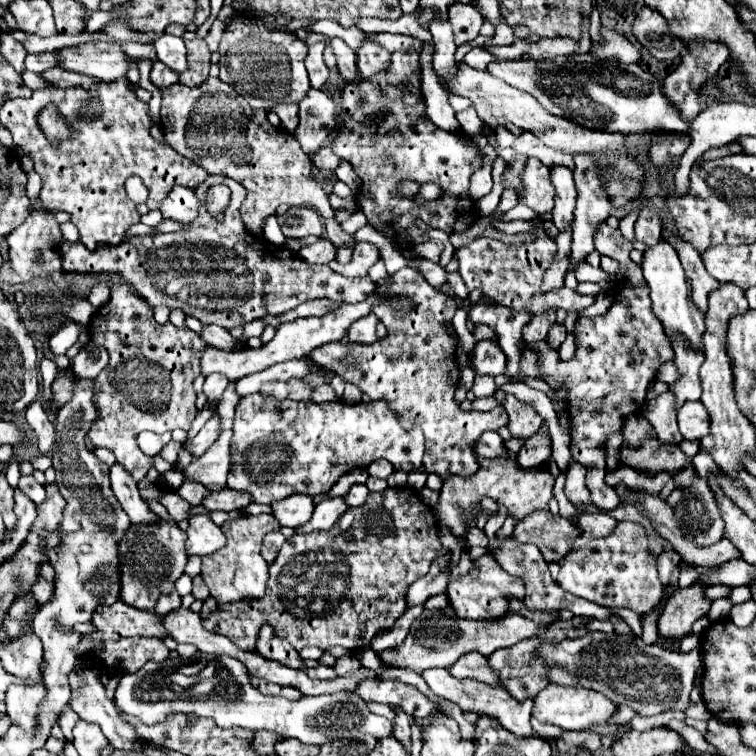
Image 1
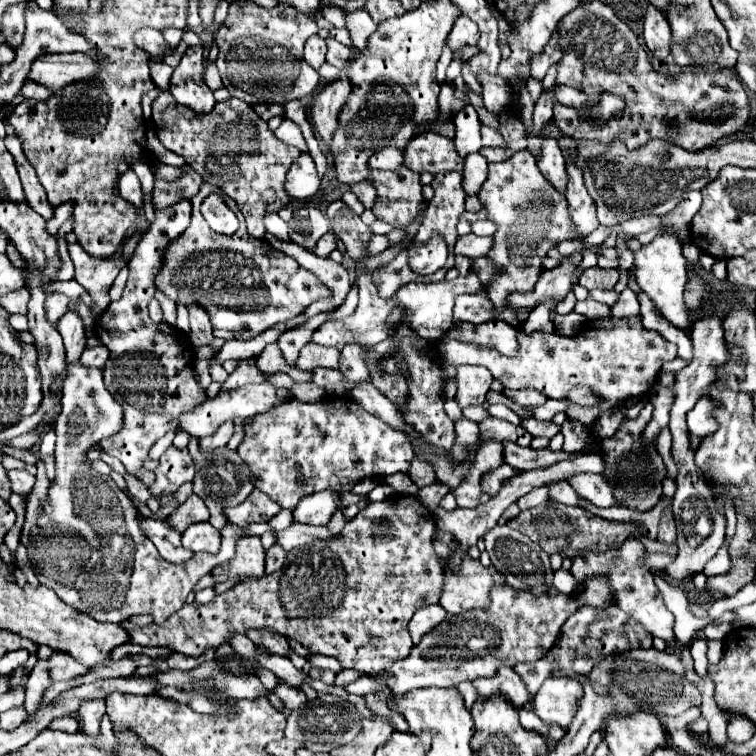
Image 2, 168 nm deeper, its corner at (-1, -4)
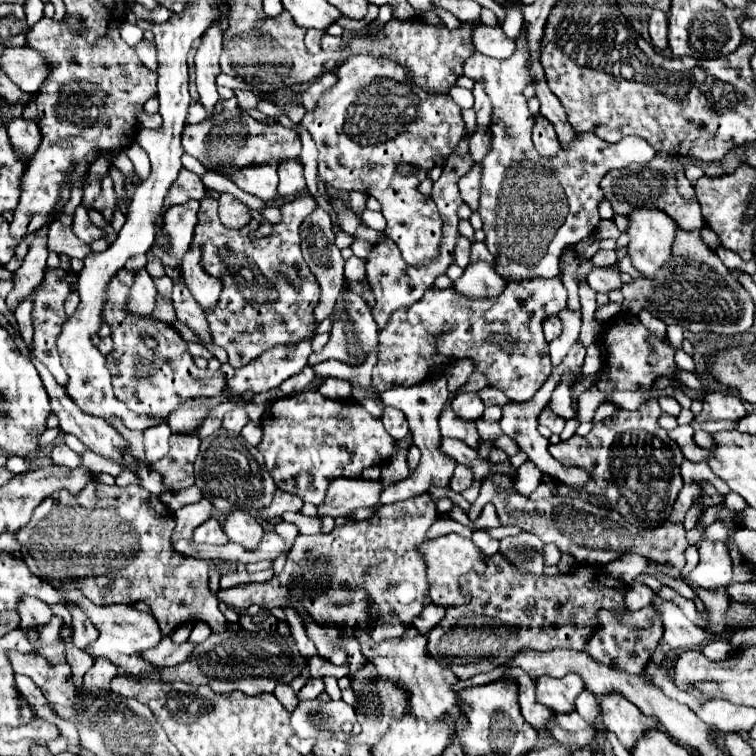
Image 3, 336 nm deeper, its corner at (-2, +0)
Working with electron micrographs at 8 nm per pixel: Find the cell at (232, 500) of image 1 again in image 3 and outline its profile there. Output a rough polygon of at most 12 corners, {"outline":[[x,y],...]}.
{"outline":[[277,489],[271,505],[255,511],[259,521],[275,519],[283,511],[299,511],[297,495]]}

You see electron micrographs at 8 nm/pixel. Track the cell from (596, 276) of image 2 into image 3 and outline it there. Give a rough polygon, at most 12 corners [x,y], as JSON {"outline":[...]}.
{"outline":[[617,265],[593,269],[587,283],[593,291],[621,289]]}

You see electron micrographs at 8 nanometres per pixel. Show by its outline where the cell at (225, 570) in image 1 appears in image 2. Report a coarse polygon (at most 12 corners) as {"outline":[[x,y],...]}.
{"outline":[[260,537],[236,541],[236,555],[212,575],[226,579],[258,579],[264,575]]}

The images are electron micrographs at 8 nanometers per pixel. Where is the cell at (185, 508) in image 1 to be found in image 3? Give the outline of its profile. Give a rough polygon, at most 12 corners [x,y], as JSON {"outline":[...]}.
{"outline":[[85,451],[83,465],[93,473],[117,477],[123,471],[113,459]]}

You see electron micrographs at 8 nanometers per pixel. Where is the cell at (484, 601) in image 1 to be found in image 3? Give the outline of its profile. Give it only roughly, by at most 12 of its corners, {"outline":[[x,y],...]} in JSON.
{"outline":[[455,533],[419,547],[427,561],[429,597],[463,605],[459,577],[483,575],[487,561]]}

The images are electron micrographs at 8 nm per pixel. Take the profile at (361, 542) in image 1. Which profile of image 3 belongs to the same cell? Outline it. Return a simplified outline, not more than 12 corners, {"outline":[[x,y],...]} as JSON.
{"outline":[[427,493],[299,535],[273,579],[221,603],[399,639],[431,603]]}

